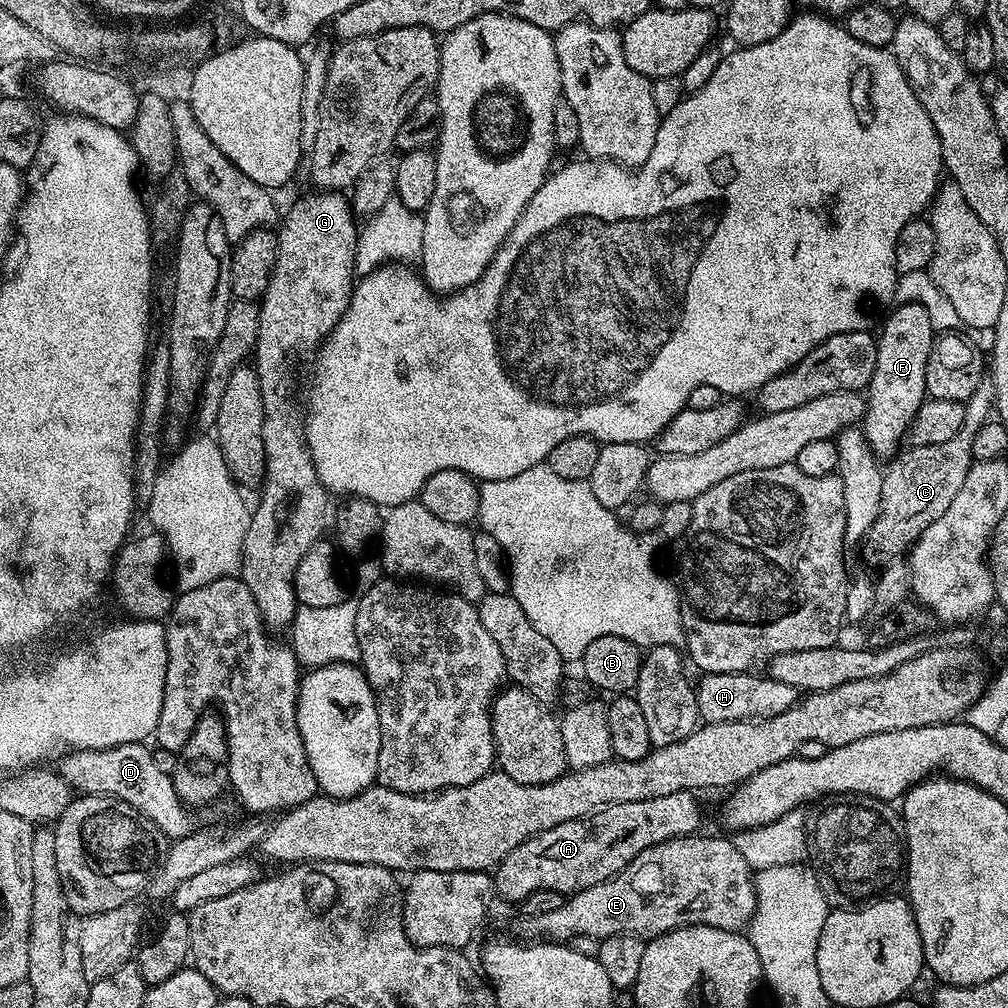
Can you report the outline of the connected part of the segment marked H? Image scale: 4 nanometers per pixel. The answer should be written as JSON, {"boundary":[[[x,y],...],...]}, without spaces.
{"boundary":[[[751,671],[747,672],[709,672],[701,675],[695,685],[696,701],[700,711],[700,720],[705,724],[717,724],[718,722],[738,722],[739,720],[765,720],[774,718],[778,714],[786,714],[798,699],[795,688],[791,688],[786,682],[778,682],[767,674],[752,676]]]}

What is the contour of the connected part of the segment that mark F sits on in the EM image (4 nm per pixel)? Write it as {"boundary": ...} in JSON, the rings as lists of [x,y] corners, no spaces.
{"boundary":[[[899,304],[893,310],[884,329],[878,332],[878,362],[874,366],[874,378],[866,389],[862,421],[866,442],[870,442],[870,450],[877,458],[892,458],[901,451],[900,443],[911,433],[912,423],[928,396],[926,366],[934,339],[930,314],[917,304]]]}

